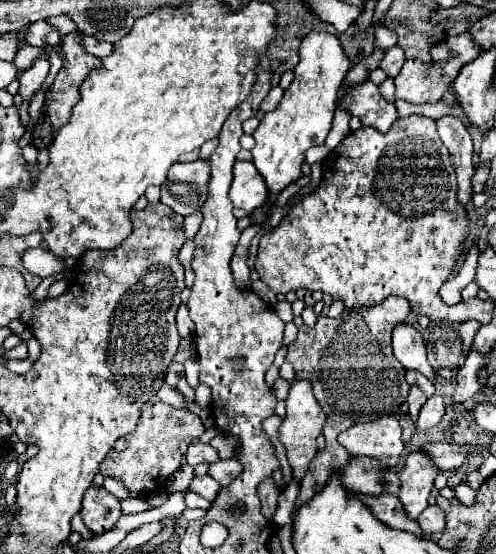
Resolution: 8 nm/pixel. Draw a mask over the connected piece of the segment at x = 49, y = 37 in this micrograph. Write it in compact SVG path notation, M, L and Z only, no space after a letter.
M35 21L27 27L25 41L29 45L57 45L61 41L61 33L57 27L49 25L47 21Z

